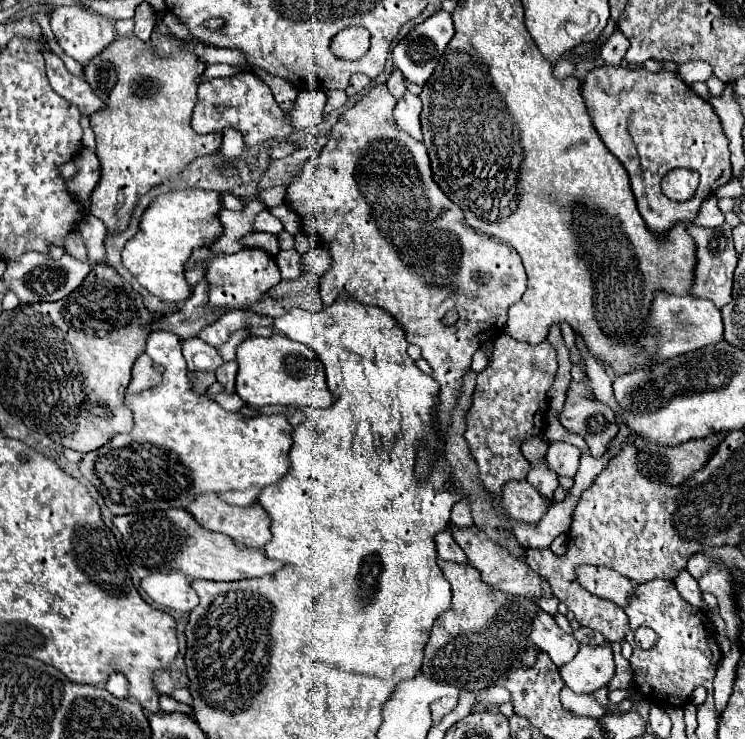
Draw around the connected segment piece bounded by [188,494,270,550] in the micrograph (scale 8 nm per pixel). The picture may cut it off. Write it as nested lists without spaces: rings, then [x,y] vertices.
[[[202,494],[202,498],[198,498],[198,502],[194,502],[194,506],[190,506],[188,512],[196,518],[200,526],[230,536],[234,544],[240,548],[264,550],[264,546],[270,542],[270,524],[260,504],[254,504],[248,508],[236,508],[236,506],[226,506],[224,502],[218,502],[216,494]]]

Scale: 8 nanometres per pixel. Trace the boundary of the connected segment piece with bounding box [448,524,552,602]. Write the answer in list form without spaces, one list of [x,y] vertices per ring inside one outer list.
[[[450,524],[448,530],[452,532],[452,538],[456,540],[456,544],[466,552],[468,564],[472,564],[474,568],[480,570],[482,580],[490,588],[496,588],[508,596],[522,596],[522,598],[532,600],[532,602],[538,602],[538,598],[550,598],[552,596],[550,586],[546,586],[546,582],[542,578],[537,578],[541,577],[540,575],[531,570],[524,562],[512,556],[504,546],[488,540],[480,528],[476,528],[476,526],[460,528],[460,526]]]

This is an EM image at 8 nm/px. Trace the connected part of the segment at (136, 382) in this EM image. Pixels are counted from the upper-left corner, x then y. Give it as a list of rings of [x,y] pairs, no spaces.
[[[140,354],[140,358],[132,366],[132,380],[128,384],[128,392],[142,392],[146,388],[154,388],[162,382],[162,374],[156,372],[154,360],[148,354]]]

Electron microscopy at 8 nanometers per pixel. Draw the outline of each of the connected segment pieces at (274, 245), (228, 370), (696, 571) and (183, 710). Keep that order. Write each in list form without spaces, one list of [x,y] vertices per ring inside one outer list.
[[[252,232],[242,240],[244,246],[258,246],[262,250],[268,250],[270,254],[278,254],[280,246],[278,246],[278,238],[274,234],[266,234],[266,232]]]
[[[224,362],[218,370],[216,370],[216,380],[224,386],[226,392],[234,392],[234,378],[236,378],[236,362]]]
[[[694,554],[690,560],[688,560],[688,566],[686,566],[686,570],[698,580],[710,566],[726,566],[726,564],[722,564],[722,562],[716,562],[716,560],[712,560],[712,558],[708,558],[708,556],[704,556],[704,554]]]
[[[160,696],[160,708],[162,708],[162,712],[166,712],[166,714],[178,712],[178,714],[186,714],[186,716],[190,716],[192,720],[196,720],[196,716],[194,716],[194,712],[190,710],[190,706],[180,704],[180,702],[176,702],[176,700],[170,698],[170,696]]]

